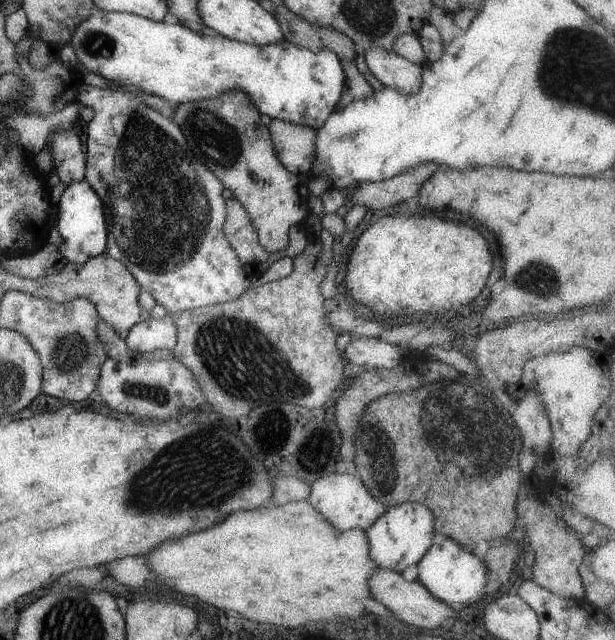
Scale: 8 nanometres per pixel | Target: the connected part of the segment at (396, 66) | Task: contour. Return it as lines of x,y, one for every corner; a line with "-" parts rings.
370,48
365,53
365,64
384,88
404,95
418,93
421,86
421,66
393,51

